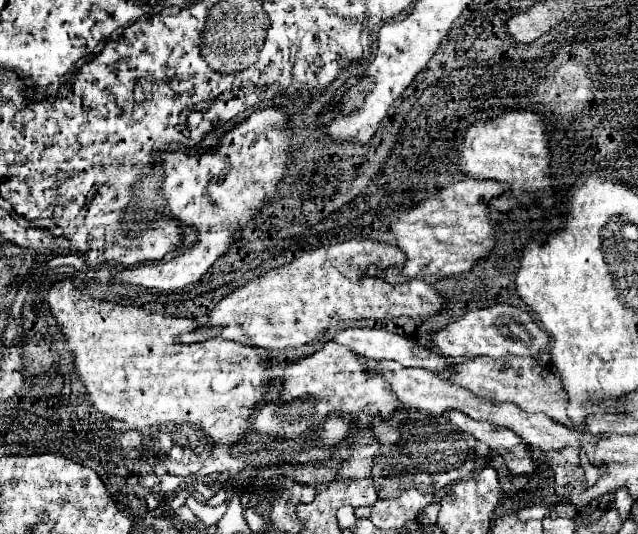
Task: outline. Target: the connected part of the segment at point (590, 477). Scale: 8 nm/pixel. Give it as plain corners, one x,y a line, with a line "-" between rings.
582,459
582,467
584,467
584,477
586,477
586,485
588,487
592,487
596,481
598,481
598,477
602,477
604,475
604,467
594,467
594,465
590,465
590,461
588,459

